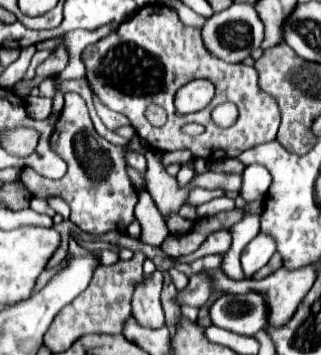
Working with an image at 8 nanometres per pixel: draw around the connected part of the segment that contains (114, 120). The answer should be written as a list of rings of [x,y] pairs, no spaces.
[[[93,94],[93,101],[94,106],[96,106],[96,112],[98,112],[98,116],[100,116],[100,120],[102,120],[110,130],[118,130],[120,126],[128,126],[128,118],[126,118],[126,116],[108,110],[104,104],[98,102],[98,97],[95,94]]]

